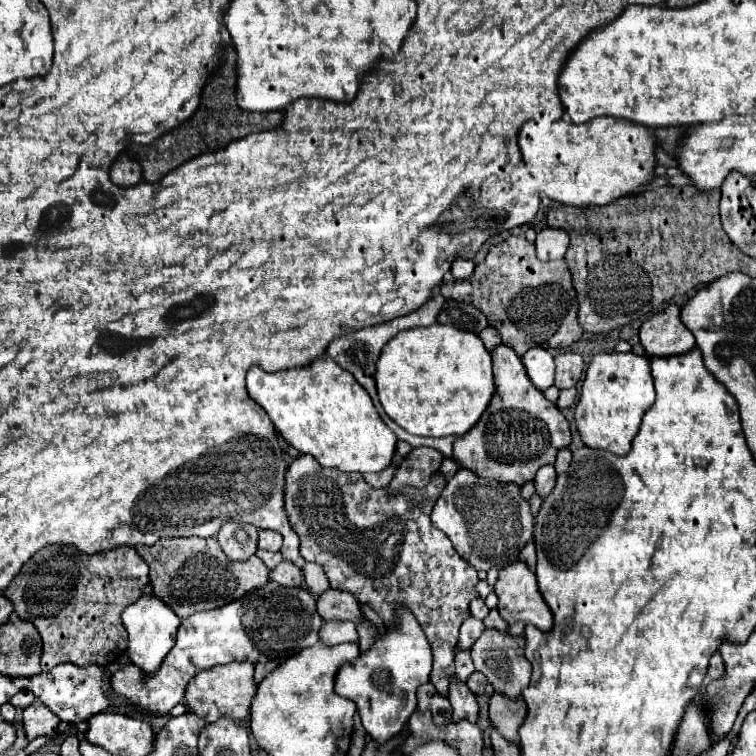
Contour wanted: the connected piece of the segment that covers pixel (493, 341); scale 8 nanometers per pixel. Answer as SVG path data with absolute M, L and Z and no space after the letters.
M487 326L483 332L479 332L479 338L483 340L483 344L485 344L487 350L493 350L497 344L501 344L499 332L495 332L495 328L491 328L491 326Z

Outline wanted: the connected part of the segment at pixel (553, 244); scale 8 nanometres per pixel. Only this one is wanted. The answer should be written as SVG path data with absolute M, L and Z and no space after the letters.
M543 228L537 232L537 258L541 262L545 260L561 260L567 252L569 246L569 236L565 230L555 230L555 228Z

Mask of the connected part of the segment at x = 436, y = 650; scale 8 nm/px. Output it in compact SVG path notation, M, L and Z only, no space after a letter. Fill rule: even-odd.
M307 454L297 456L297 458L289 464L289 468L287 468L287 472L285 472L285 510L287 510L289 524L293 526L293 530L295 530L295 532L299 534L299 538L301 538L301 556L303 556L307 562L317 562L317 564L321 564L321 566L325 568L325 574L327 574L327 578L329 578L331 588L351 592L361 604L367 604L369 608L373 608L387 626L389 626L389 624L393 622L393 618L395 618L395 608L407 606L407 608L415 614L417 622L421 624L421 628L423 628L423 632L425 632L425 636L427 636L427 640L429 640L429 644L431 644L433 670L431 670L429 682L431 682L431 684L437 688L437 692L443 694L443 696L447 696L449 678L455 674L453 654L455 654L455 646L457 646L457 638L459 638L459 626L461 626L461 622L469 616L469 602L471 602L473 598L479 598L479 594L475 592L475 586L477 586L477 582L479 582L477 570L475 570L467 560L463 560L463 558L457 554L457 550L453 548L453 544L451 544L451 540L447 538L447 534L439 532L439 528L435 528L435 526L431 524L431 520L429 520L431 510L433 510L433 506L435 506L439 494L443 492L445 484L447 484L445 476L443 476L441 472L437 472L437 476L431 476L431 480L429 480L429 484L427 484L425 488L405 488L403 492L391 492L389 486L385 486L385 488L373 488L371 484L367 484L367 482L363 480L361 474L345 474L345 472L339 472L339 470L335 470L335 468L323 468L313 456L307 456Z

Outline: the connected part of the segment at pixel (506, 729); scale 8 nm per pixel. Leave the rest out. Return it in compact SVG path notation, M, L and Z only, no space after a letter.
M493 692L489 696L489 720L511 742L519 742L517 730L525 720L525 712L527 706L521 696L509 698L503 692Z

